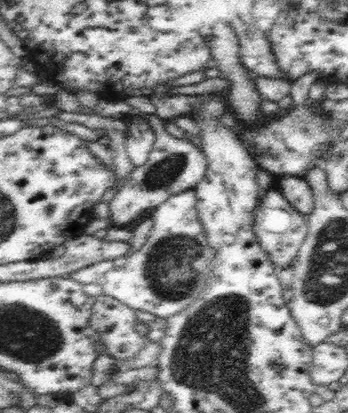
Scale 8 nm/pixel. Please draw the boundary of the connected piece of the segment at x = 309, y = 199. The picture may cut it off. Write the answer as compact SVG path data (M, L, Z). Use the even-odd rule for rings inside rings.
M283 176L278 180L277 189L298 212L307 215L315 209L314 193L305 178Z

